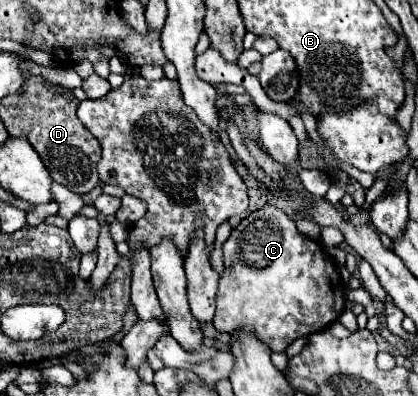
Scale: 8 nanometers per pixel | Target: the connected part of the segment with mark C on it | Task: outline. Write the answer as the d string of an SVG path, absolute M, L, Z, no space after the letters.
M263 207L245 217L223 243L225 271L219 277L217 313L213 325L219 333L233 335L235 331L249 329L271 351L285 351L295 339L317 333L329 327L345 309L345 283L337 273L333 259L313 239L301 235L295 223L277 207Z

